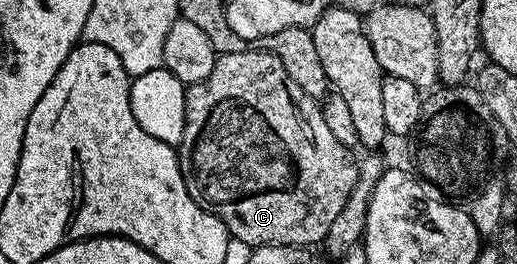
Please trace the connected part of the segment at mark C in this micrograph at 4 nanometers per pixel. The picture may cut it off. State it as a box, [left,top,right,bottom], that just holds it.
[177,49,359,248]

